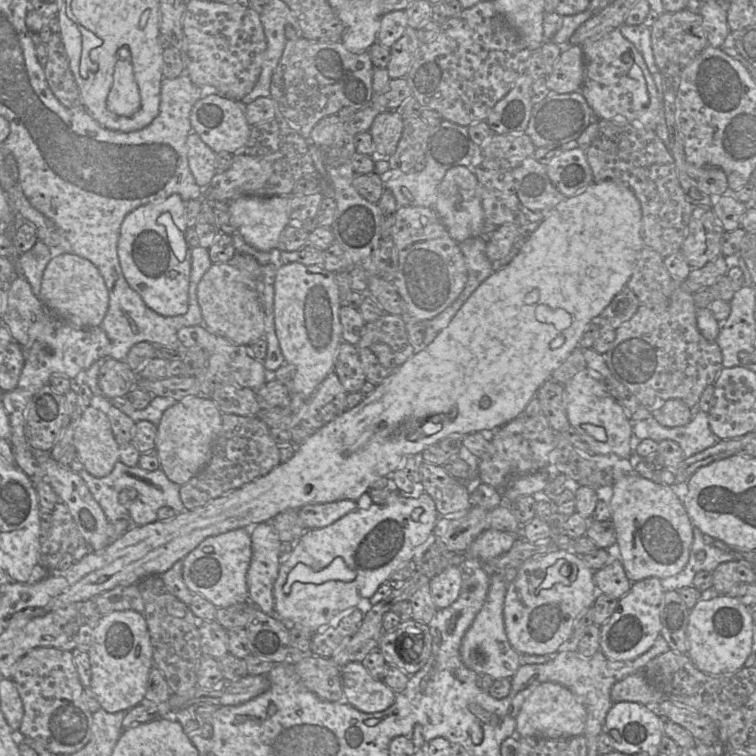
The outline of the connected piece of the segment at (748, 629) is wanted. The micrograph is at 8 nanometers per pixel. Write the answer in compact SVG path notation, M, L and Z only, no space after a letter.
M719 595L710 600L699 600L691 609L688 624L688 657L702 672L711 676L731 674L742 667L752 651L754 623L746 605L734 597Z

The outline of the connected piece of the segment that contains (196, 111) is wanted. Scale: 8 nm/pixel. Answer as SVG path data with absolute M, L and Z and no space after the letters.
M206 92L206 95L194 104L190 112L190 123L192 131L197 133L216 154L220 152L233 154L246 144L250 136L251 126L245 117L244 104L215 92Z

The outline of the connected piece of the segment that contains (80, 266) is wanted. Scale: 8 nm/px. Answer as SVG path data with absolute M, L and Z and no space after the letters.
M54 253L44 270L38 297L48 312L78 329L100 326L109 306L108 289L97 267L71 253Z

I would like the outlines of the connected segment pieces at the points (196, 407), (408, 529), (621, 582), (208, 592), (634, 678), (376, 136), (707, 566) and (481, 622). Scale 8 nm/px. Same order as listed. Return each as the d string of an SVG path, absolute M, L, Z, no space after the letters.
M206 396L185 397L163 413L157 426L155 450L160 469L171 482L181 487L206 467L221 425L220 409L212 398Z
M423 492L417 497L400 495L396 500L387 502L386 504L372 504L367 509L357 508L329 526L306 530L297 542L294 543L293 550L289 557L280 563L278 576L273 586L275 615L279 619L289 620L296 626L303 627L311 633L316 633L327 627L341 617L342 611L356 607L356 605L360 603L361 598L370 599L377 589L388 580L392 573L413 560L413 558L417 555L418 547L420 547L431 535L433 535L433 531L439 517L440 515L437 511L433 498L427 492Z
M613 556L604 567L594 571L594 582L599 593L609 594L618 599L623 597L633 584L618 556Z
M239 528L208 537L183 559L183 580L193 594L200 594L216 608L249 600L246 574L252 556L251 536Z
M637 672L615 683L610 691L613 703L628 701L637 702L648 707L658 706L667 697L650 683L644 672Z
M398 111L380 112L374 119L369 133L375 144L379 159L389 158L395 153L402 136L404 119Z
M694 527L694 539L690 558L685 568L676 575L677 590L693 585L695 575L702 570L713 572L716 567L728 561L737 561L733 554L727 553L704 542L703 533Z
M491 575L485 602L466 631L460 647L460 656L467 668L493 679L511 679L521 666L522 655L512 647L505 631L503 612L507 589L508 583L502 575Z

